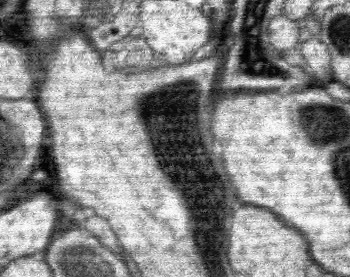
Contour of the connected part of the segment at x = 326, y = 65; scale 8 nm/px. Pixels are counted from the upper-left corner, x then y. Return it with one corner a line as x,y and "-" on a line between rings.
314,36
300,44
303,58
307,61
309,71
313,74
316,86
324,86
334,81
331,56
328,47

